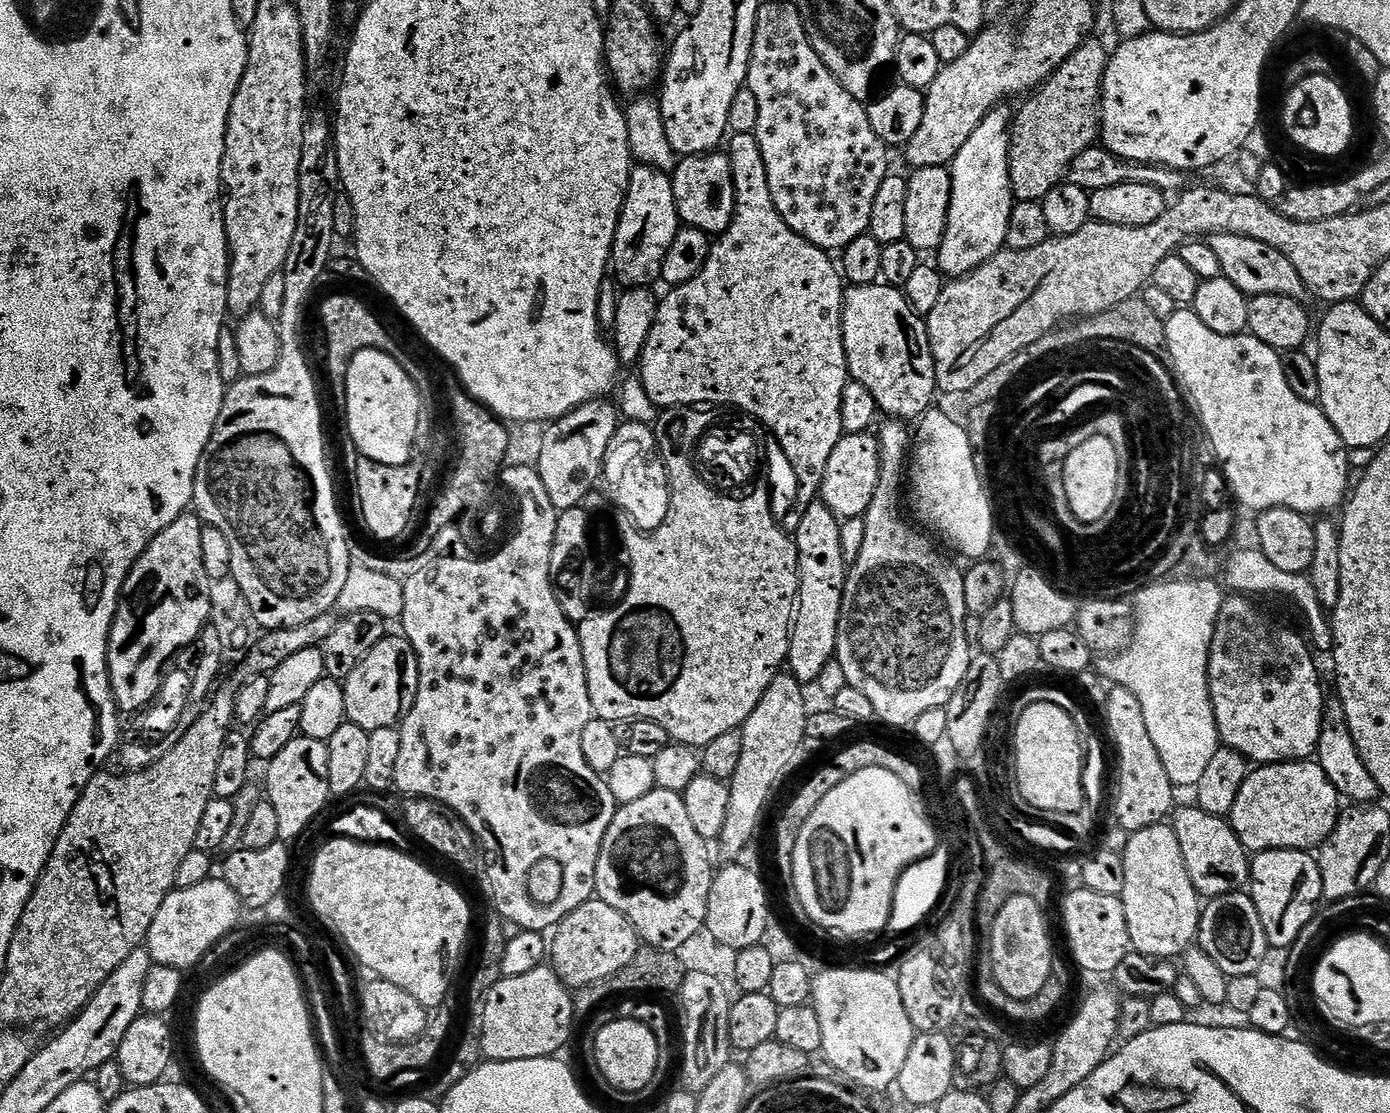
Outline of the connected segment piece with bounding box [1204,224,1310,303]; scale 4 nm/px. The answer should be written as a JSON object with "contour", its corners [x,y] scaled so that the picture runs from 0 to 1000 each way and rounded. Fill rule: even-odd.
{"contour":[[[876,201],[872,202],[866,217],[871,221],[871,225],[873,226],[880,251],[886,253],[891,261],[894,261],[896,266],[900,268],[917,264],[931,268],[935,272],[939,272],[942,269],[942,261],[930,237],[911,218],[905,217],[904,215],[897,215],[895,211],[891,211]]]}

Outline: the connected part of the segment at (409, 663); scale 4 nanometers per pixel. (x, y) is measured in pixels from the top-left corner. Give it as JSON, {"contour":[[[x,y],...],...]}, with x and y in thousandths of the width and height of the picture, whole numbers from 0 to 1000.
{"contour":[[[280,570],[273,575],[269,581],[262,588],[260,595],[255,598],[255,602],[247,612],[247,615],[247,639],[250,646],[255,650],[260,650],[263,656],[276,654],[288,646],[296,636],[301,624],[302,615],[302,593],[294,572],[290,570]]]}

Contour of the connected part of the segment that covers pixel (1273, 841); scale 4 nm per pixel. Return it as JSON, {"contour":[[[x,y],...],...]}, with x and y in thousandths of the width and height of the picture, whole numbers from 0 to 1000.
{"contour":[[[940,682],[912,685],[904,690],[906,690],[904,694],[904,691],[899,693],[888,721],[885,730],[886,745],[893,753],[901,748],[900,761],[904,764],[932,762],[934,756],[929,752],[929,748],[935,748],[936,753],[945,760],[952,758],[961,745],[965,729],[964,711],[957,704],[953,689]]]}

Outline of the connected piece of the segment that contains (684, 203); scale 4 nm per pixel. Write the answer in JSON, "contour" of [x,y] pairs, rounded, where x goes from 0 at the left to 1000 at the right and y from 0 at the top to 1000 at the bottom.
{"contour":[[[507,138],[490,143],[483,158],[483,170],[490,199],[510,210],[522,208],[529,193],[529,166],[527,164],[527,145],[523,139],[518,139]]]}

